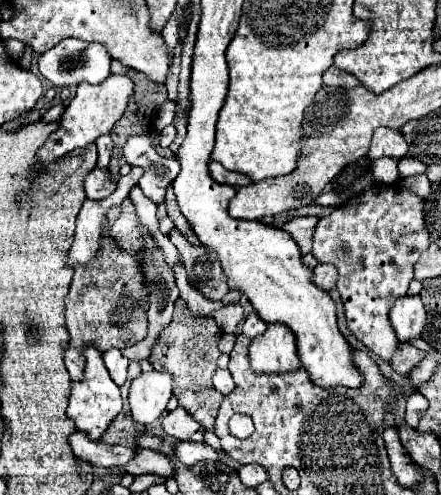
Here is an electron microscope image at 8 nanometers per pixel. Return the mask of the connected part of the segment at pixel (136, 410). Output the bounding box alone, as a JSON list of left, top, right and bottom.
[129,373,173,425]

